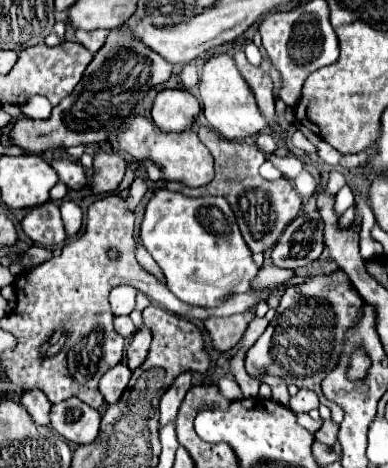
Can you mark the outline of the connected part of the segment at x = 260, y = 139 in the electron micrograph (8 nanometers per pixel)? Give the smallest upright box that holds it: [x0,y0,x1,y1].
[254,131,276,155]

